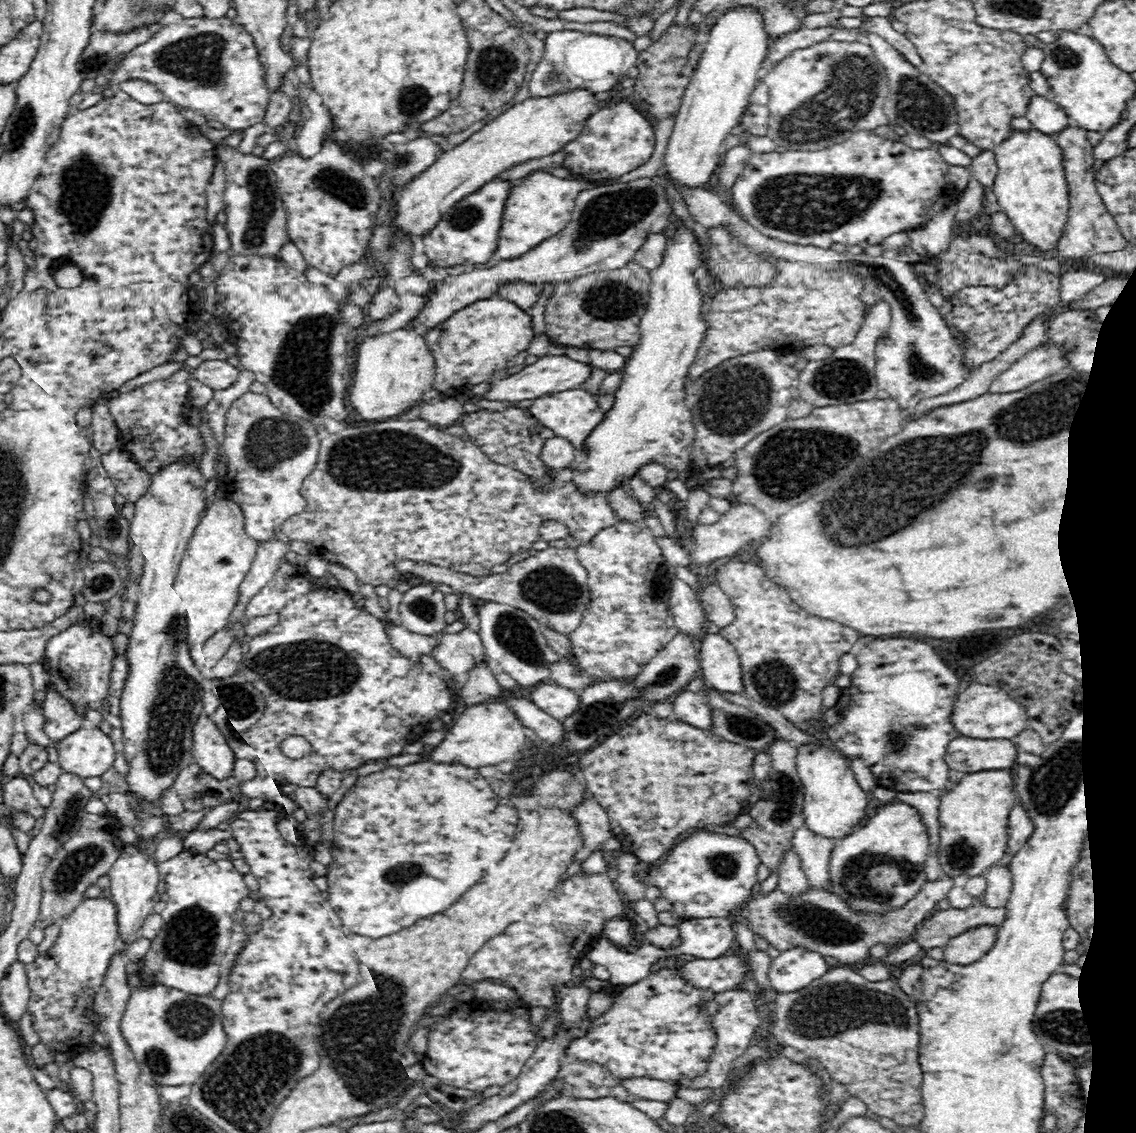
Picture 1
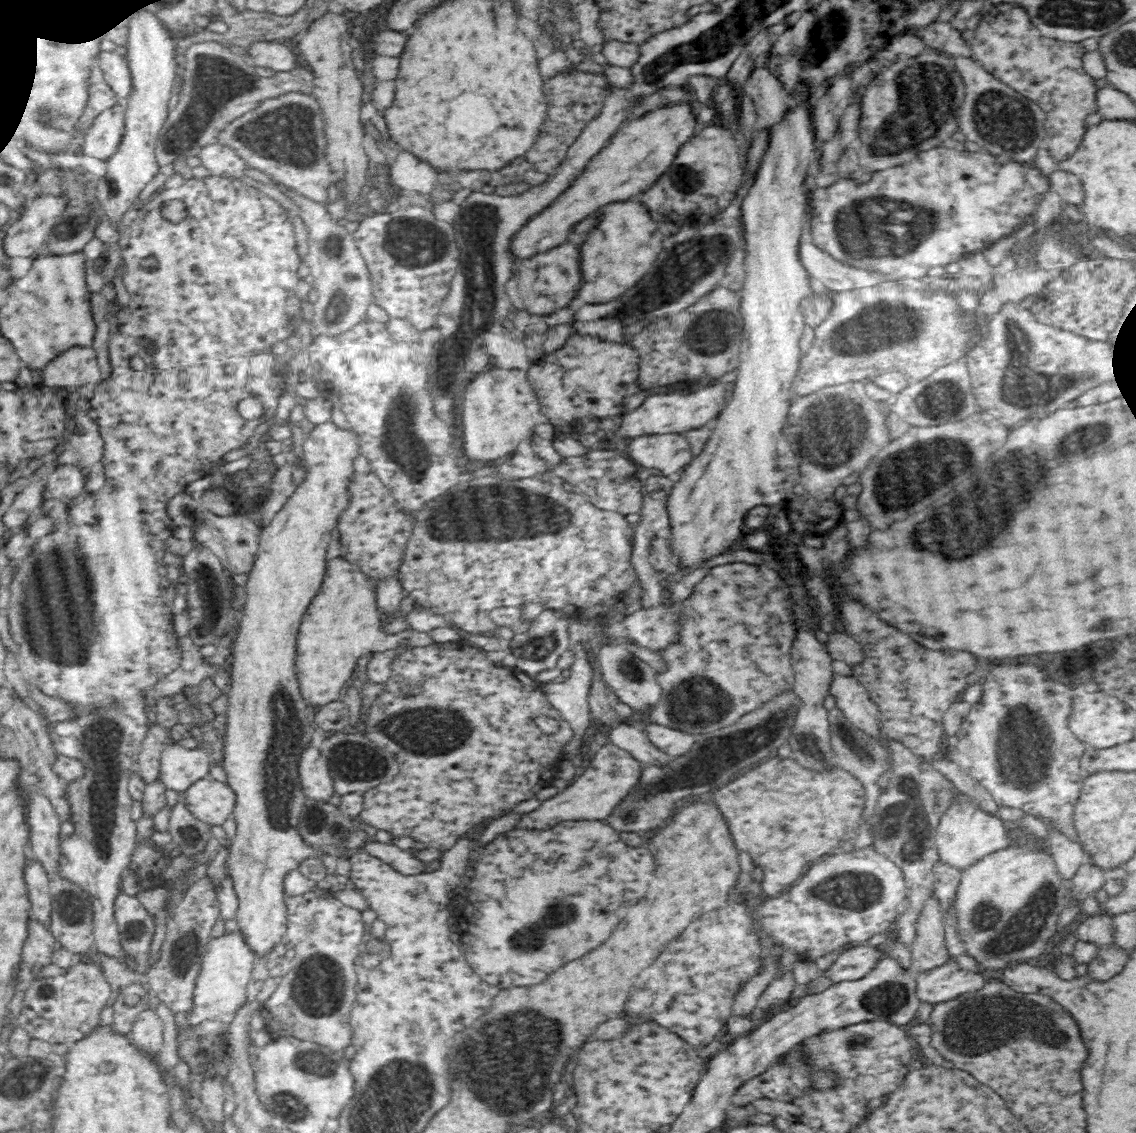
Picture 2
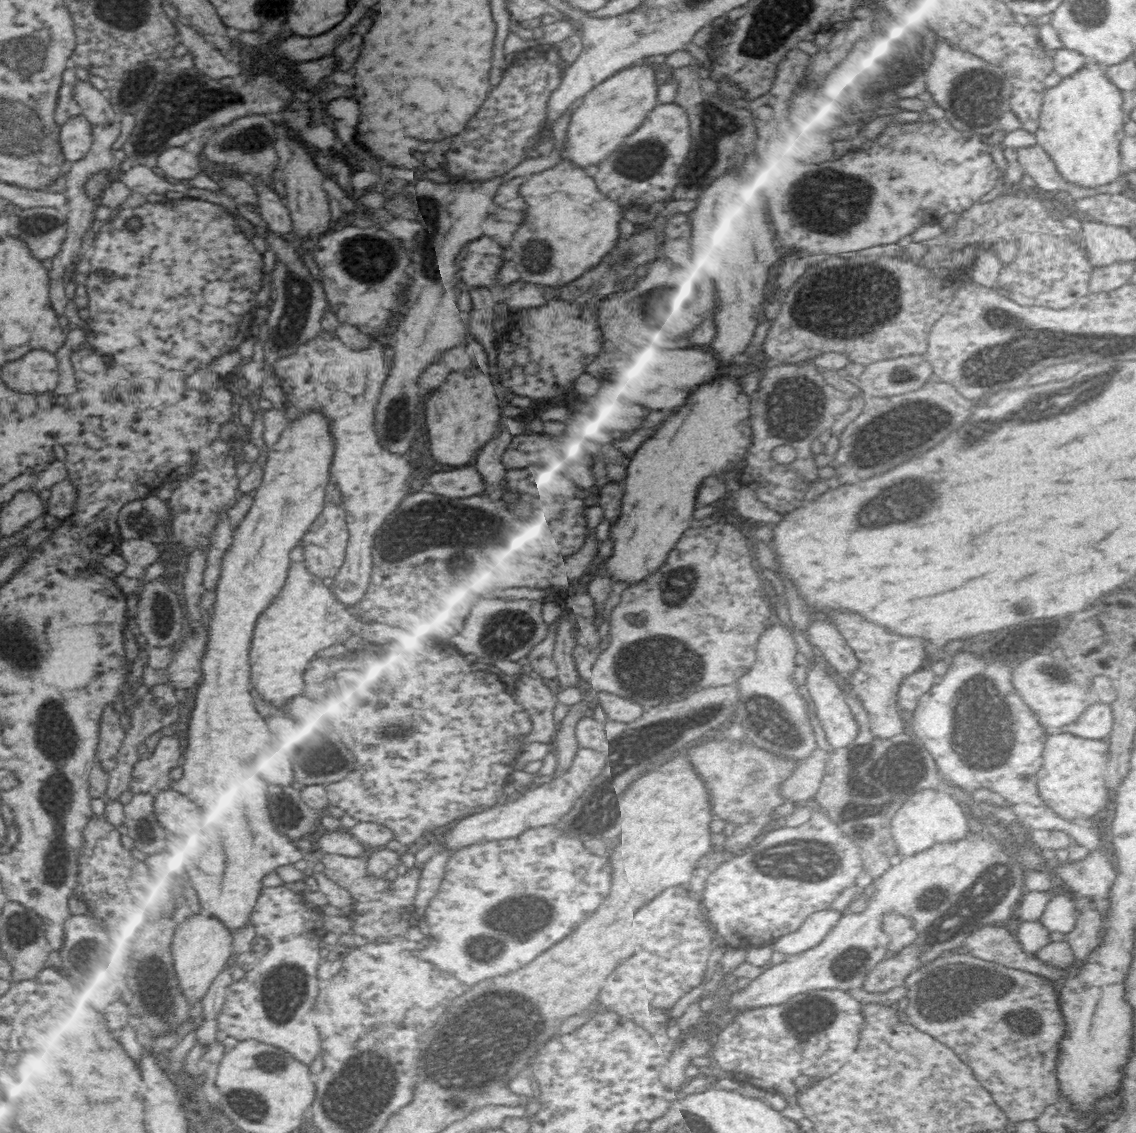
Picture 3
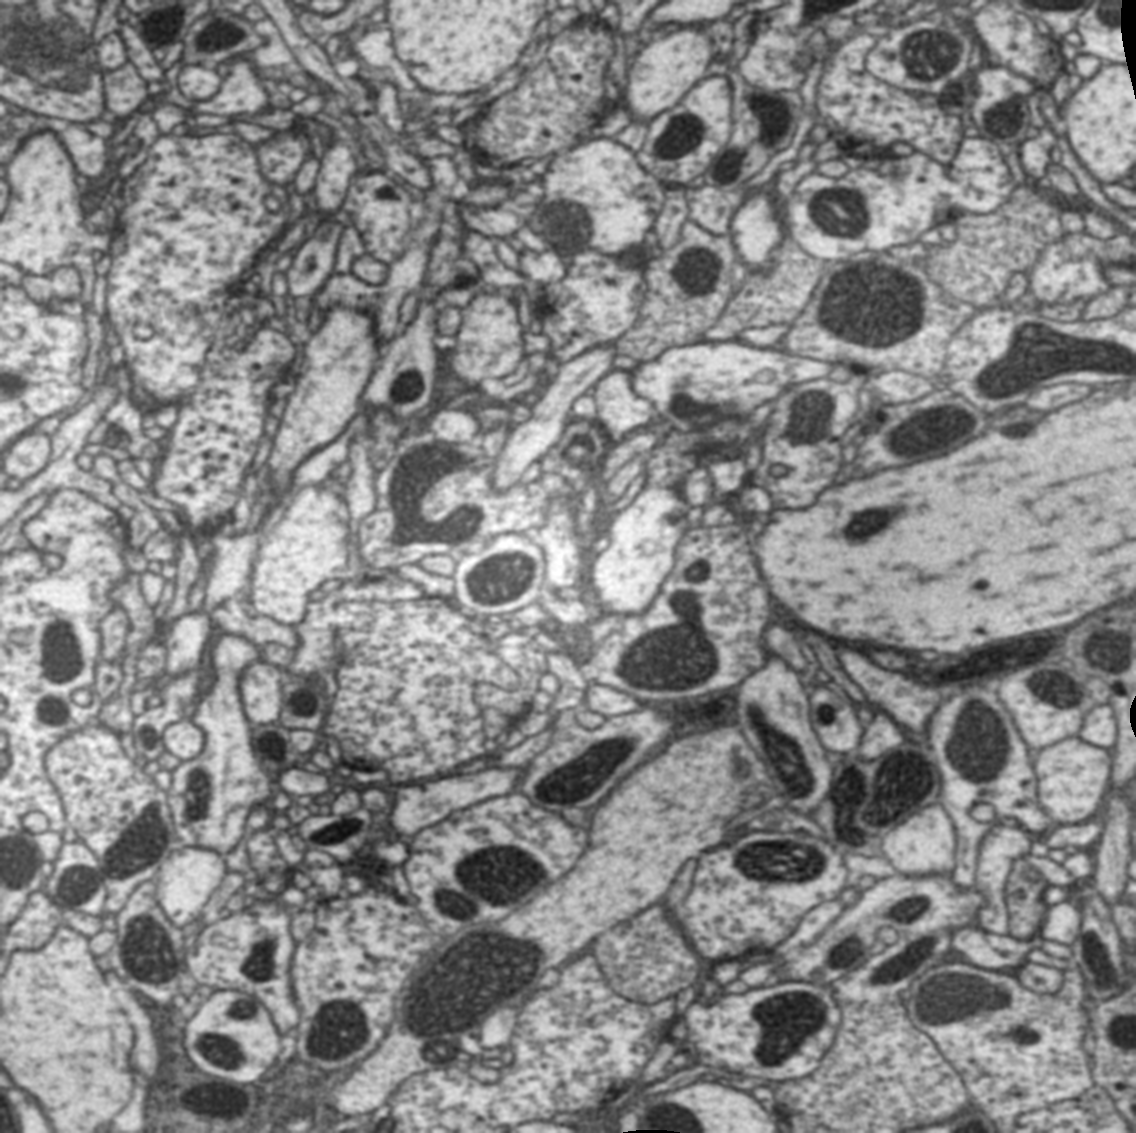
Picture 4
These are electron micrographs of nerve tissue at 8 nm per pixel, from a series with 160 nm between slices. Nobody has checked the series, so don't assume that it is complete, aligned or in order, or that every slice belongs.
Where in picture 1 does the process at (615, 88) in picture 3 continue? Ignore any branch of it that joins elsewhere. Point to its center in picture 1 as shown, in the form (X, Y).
(536, 127)

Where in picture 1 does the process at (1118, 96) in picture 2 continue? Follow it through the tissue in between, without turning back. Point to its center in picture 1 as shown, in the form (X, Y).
(1046, 116)

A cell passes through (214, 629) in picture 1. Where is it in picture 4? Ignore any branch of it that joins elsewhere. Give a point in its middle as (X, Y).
(312, 545)

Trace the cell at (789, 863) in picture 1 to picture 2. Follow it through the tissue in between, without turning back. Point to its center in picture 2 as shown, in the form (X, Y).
(929, 951)

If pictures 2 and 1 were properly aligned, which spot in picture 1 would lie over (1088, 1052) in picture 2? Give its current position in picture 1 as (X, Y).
(936, 1042)

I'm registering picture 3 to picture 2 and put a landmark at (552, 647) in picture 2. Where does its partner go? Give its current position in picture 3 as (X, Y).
(523, 649)

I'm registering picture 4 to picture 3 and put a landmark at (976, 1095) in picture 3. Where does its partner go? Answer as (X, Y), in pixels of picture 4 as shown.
(961, 1105)

